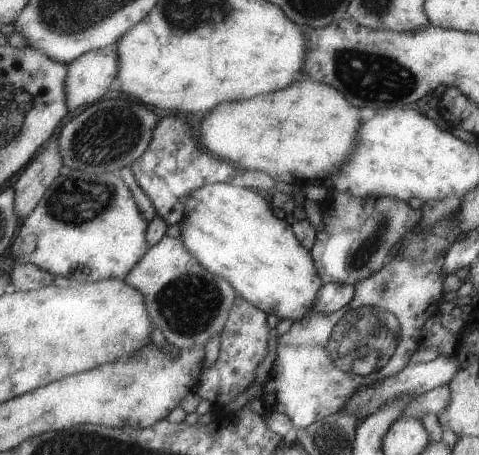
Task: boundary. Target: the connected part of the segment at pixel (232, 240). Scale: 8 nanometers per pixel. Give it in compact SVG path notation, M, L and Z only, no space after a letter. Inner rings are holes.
M218 182L194 189L192 195L184 199L184 205L180 239L186 251L190 251L204 269L226 279L238 296L267 315L278 315L280 320L290 319L293 322L306 317L314 307L320 287L323 287L322 278L318 277L311 251L296 239L292 226L285 219L274 215L272 205L260 193L244 186Z

